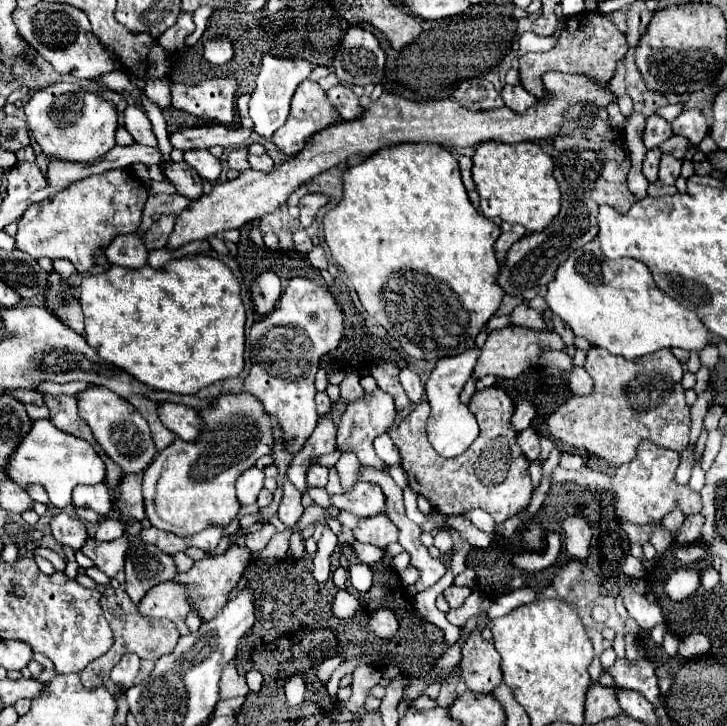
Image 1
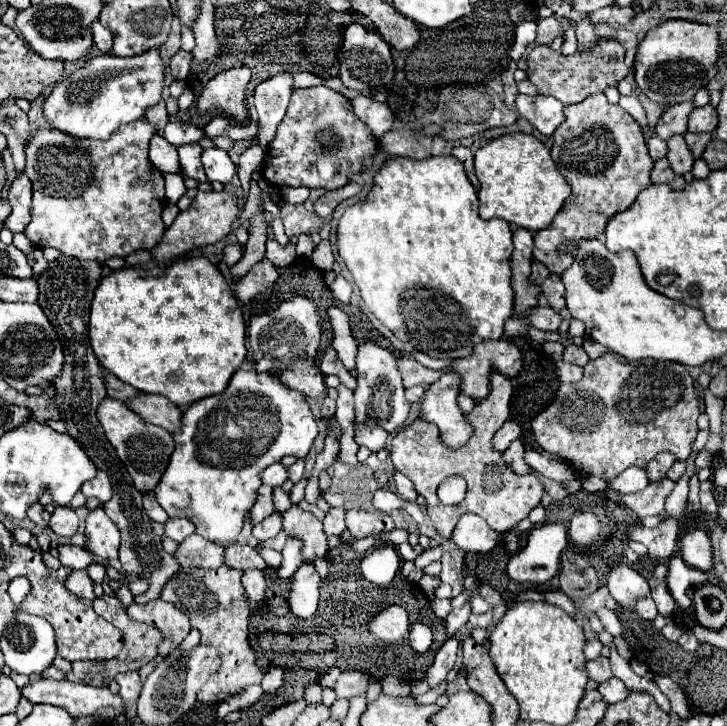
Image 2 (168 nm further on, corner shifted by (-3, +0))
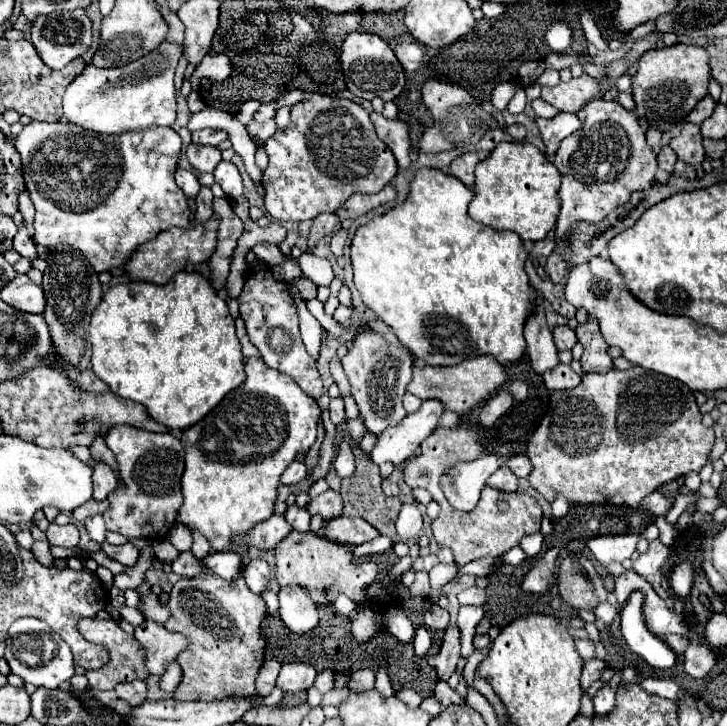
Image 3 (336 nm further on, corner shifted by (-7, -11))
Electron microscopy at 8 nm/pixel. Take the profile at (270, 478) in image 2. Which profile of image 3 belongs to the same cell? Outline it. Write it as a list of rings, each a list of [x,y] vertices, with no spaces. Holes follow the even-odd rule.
[[[295,461],[295,463],[291,463],[291,467],[287,467],[287,469],[283,471],[281,483],[283,483],[283,485],[295,485],[295,483],[303,481],[305,475],[307,475],[305,471],[307,471],[305,465],[303,465],[301,461]]]

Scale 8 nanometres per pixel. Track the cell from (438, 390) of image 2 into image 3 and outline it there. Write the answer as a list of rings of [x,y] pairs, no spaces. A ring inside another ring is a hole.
[[[429,399],[421,405],[417,413],[407,415],[395,431],[385,431],[379,435],[379,443],[371,453],[371,461],[375,465],[391,461],[393,465],[403,463],[413,457],[417,447],[437,429],[441,415],[445,413],[445,405],[439,399]]]

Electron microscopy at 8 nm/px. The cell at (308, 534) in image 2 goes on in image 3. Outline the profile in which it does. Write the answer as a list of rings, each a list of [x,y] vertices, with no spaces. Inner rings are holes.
[[[293,529],[277,547],[277,581],[279,585],[303,585],[311,591],[315,603],[333,603],[337,593],[349,595],[355,603],[361,603],[363,589],[377,577],[377,563],[363,561],[361,565],[353,561],[353,555],[345,547],[313,533],[301,533]]]

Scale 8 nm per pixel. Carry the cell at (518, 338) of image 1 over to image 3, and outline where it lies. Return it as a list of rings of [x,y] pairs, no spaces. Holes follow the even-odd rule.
[[[479,355],[471,357],[459,365],[453,367],[429,367],[425,365],[423,369],[415,367],[413,369],[413,379],[407,385],[407,391],[417,395],[419,399],[439,399],[449,411],[457,413],[469,413],[473,407],[485,403],[497,389],[501,389],[507,383],[507,371],[505,367],[495,361],[491,355]]]

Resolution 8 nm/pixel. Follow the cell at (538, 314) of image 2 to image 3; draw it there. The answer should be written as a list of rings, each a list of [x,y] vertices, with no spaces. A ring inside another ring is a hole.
[[[563,325],[563,327],[553,327],[553,339],[555,339],[555,347],[559,351],[563,349],[573,349],[573,345],[577,343],[577,337],[575,337],[575,331],[569,327],[569,325]]]

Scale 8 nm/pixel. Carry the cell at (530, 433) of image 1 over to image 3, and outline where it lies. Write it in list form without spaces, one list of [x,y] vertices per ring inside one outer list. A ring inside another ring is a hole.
[[[501,465],[501,467],[489,477],[487,485],[495,487],[495,489],[501,489],[501,491],[517,491],[519,479],[517,479],[517,475],[515,475],[507,465]]]

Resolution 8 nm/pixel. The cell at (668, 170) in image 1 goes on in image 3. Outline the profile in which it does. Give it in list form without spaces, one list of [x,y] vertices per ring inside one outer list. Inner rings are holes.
[[[683,125],[681,127],[681,133],[677,137],[671,139],[669,147],[677,153],[677,157],[693,167],[693,169],[699,169],[703,159],[705,159],[705,151],[703,151],[703,145],[701,145],[701,131],[697,125]]]

